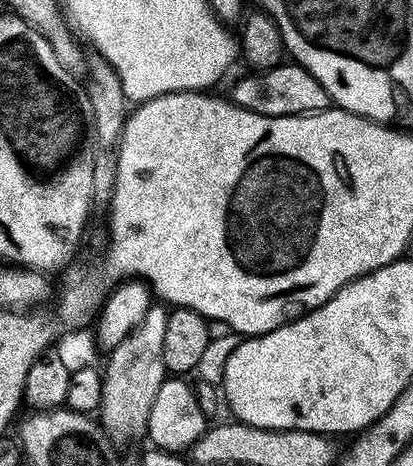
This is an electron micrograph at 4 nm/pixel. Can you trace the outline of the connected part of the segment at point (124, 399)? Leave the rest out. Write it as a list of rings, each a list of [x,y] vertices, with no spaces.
[[[159,303],[152,304],[146,311],[141,325],[110,350],[109,361],[103,367],[102,405],[99,424],[114,444],[120,445],[130,435],[147,428],[149,412],[154,398],[167,378],[164,365],[165,321],[168,310]]]

